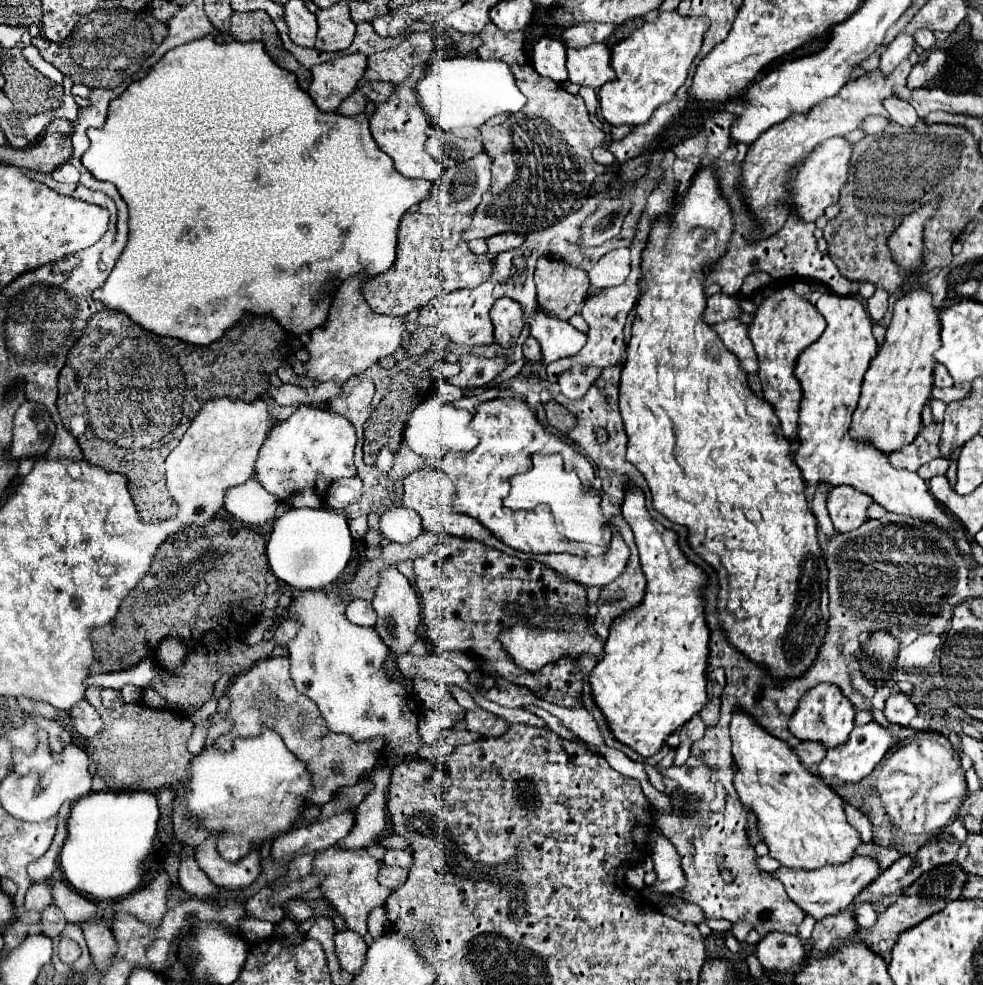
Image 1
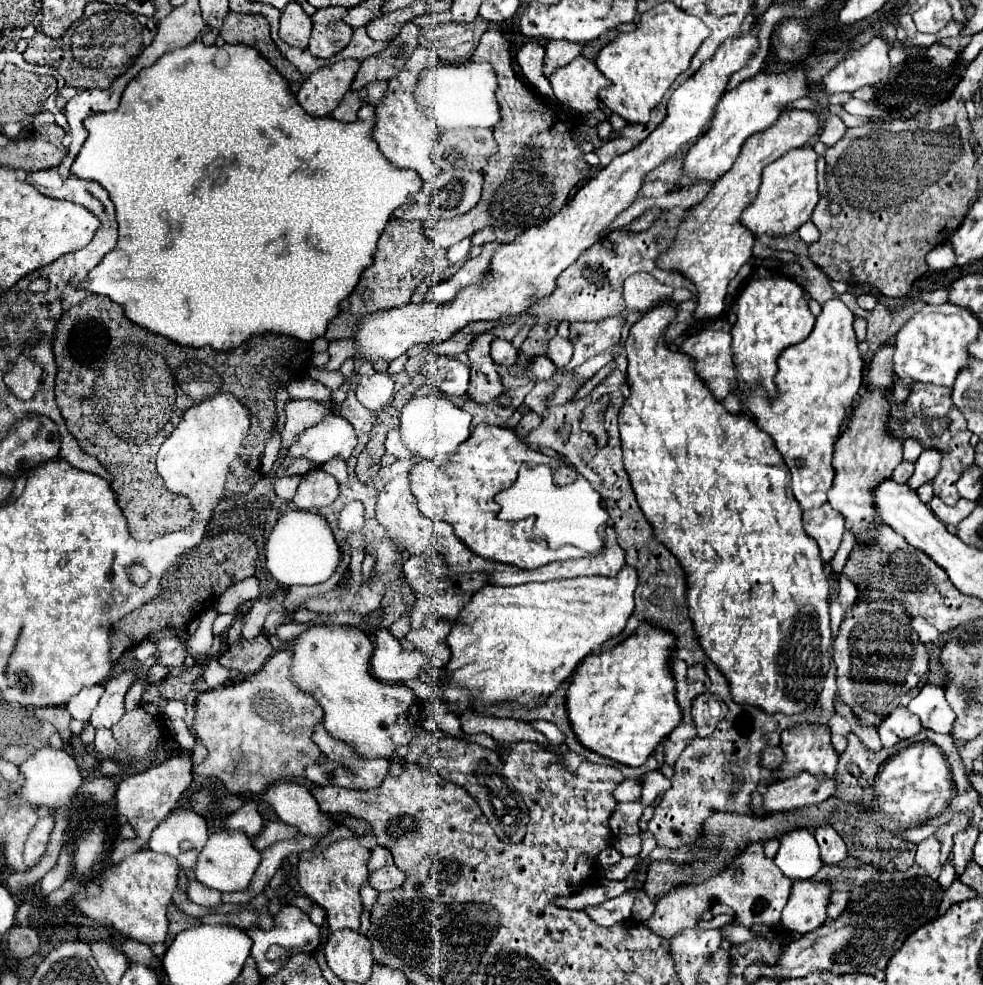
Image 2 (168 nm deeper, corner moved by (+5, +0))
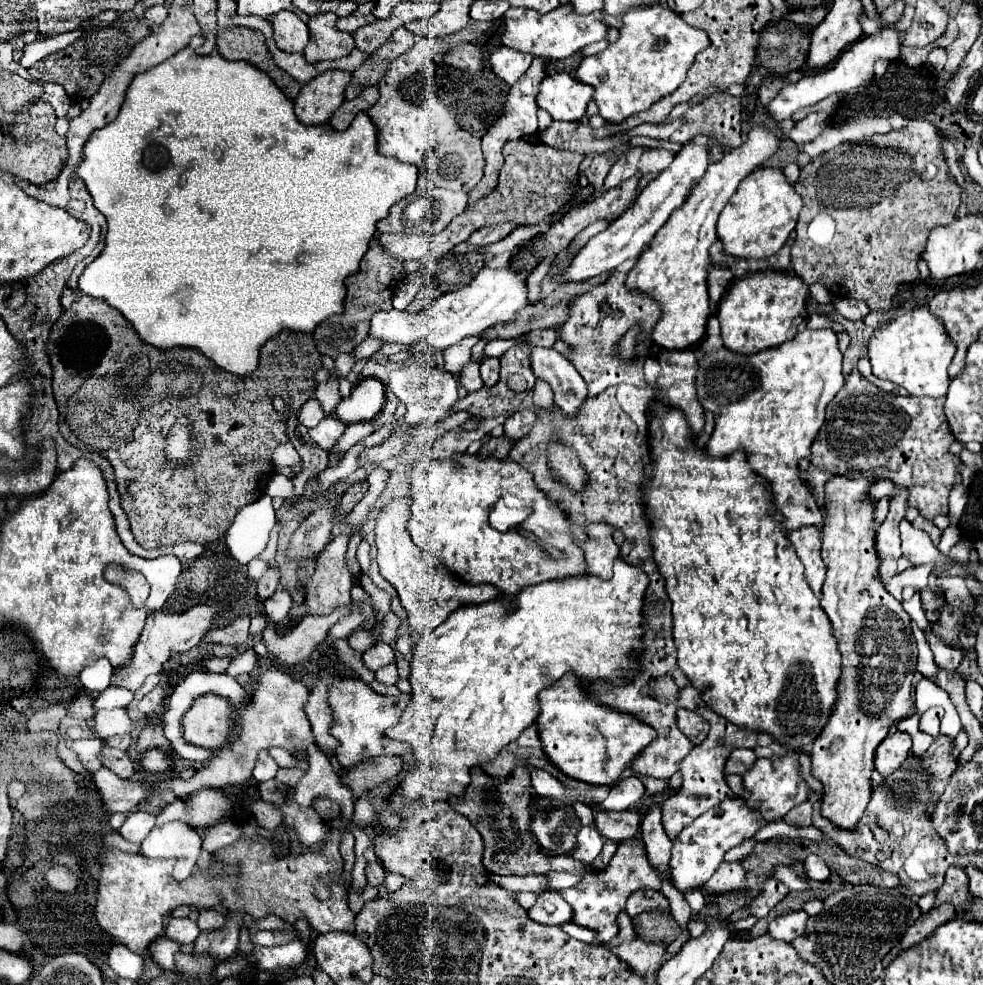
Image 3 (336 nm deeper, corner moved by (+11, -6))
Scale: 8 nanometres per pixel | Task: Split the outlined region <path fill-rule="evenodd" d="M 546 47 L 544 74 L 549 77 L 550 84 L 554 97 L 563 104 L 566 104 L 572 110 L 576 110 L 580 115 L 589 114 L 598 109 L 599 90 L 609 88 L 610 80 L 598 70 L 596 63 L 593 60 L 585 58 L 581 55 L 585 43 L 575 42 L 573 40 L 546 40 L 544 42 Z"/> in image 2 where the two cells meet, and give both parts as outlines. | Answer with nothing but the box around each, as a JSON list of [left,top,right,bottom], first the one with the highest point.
[[543,39,585,77],[549,55,610,115]]

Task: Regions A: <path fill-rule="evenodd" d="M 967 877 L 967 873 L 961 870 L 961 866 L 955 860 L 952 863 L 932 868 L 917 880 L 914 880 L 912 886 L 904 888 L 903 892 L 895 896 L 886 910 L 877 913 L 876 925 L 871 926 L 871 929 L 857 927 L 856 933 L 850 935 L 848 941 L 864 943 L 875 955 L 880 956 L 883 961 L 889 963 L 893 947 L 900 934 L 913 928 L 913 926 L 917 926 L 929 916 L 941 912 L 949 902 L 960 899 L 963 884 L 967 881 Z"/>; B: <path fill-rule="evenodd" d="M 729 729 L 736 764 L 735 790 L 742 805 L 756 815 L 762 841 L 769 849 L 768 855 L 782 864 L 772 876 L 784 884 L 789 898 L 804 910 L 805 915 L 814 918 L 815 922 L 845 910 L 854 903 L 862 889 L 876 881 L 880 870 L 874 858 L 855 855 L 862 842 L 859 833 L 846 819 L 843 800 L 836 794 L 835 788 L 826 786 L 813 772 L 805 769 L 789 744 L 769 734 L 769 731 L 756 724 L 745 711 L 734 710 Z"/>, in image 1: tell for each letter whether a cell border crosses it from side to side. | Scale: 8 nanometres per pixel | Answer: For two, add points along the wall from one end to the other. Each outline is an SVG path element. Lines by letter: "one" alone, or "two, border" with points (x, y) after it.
A: one
B: two, border (854, 854), (844, 862), (827, 864), (813, 869), (782, 867)

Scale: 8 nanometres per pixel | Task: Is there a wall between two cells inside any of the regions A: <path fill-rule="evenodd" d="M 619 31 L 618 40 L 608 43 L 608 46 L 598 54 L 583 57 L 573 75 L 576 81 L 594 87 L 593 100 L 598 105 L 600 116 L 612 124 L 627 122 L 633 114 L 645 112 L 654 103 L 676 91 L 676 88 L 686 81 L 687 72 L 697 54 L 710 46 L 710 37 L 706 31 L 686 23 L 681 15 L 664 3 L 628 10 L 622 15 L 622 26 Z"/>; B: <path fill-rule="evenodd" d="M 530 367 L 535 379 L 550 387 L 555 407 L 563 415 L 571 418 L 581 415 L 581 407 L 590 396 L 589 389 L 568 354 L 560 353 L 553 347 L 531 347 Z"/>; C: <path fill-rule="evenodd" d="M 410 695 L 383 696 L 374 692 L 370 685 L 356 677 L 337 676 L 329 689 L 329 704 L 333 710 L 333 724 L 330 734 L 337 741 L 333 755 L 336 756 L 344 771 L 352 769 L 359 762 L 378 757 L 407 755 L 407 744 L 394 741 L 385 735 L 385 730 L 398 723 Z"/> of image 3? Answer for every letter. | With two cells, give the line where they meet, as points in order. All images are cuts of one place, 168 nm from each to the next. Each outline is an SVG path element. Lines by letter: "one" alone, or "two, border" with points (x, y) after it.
A: one
B: one
C: one

